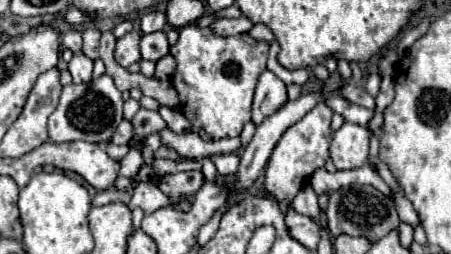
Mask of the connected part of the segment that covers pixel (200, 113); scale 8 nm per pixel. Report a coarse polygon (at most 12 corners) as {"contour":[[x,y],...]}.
{"contour":[[180,29],[172,85],[210,139],[238,137],[268,43]]}

